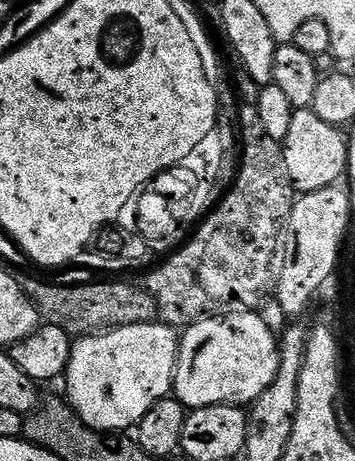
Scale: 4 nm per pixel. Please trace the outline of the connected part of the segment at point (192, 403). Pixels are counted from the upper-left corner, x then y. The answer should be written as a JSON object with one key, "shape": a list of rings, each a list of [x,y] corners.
{"shape":[[[244,318],[237,320],[233,326],[224,326],[216,330],[208,339],[200,330],[188,330],[182,334],[176,356],[176,377],[174,379],[174,398],[181,407],[193,411],[209,406],[239,406],[248,408],[260,400],[263,393],[275,384],[275,378],[280,375],[280,355],[277,347],[272,347],[270,339],[260,336],[256,326],[248,326]]]}

